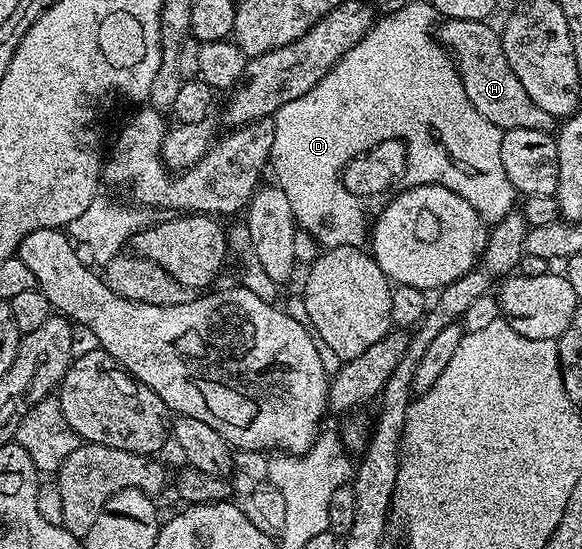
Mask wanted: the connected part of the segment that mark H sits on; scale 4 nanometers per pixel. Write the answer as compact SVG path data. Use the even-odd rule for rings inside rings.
M444 19L437 28L437 39L450 52L465 92L469 94L473 106L477 106L477 114L481 114L481 118L489 118L493 126L504 132L541 130L554 133L557 128L556 117L545 114L545 110L541 110L541 106L529 98L517 74L513 74L509 58L505 58L502 35L496 29L494 32L489 25L487 20Z

